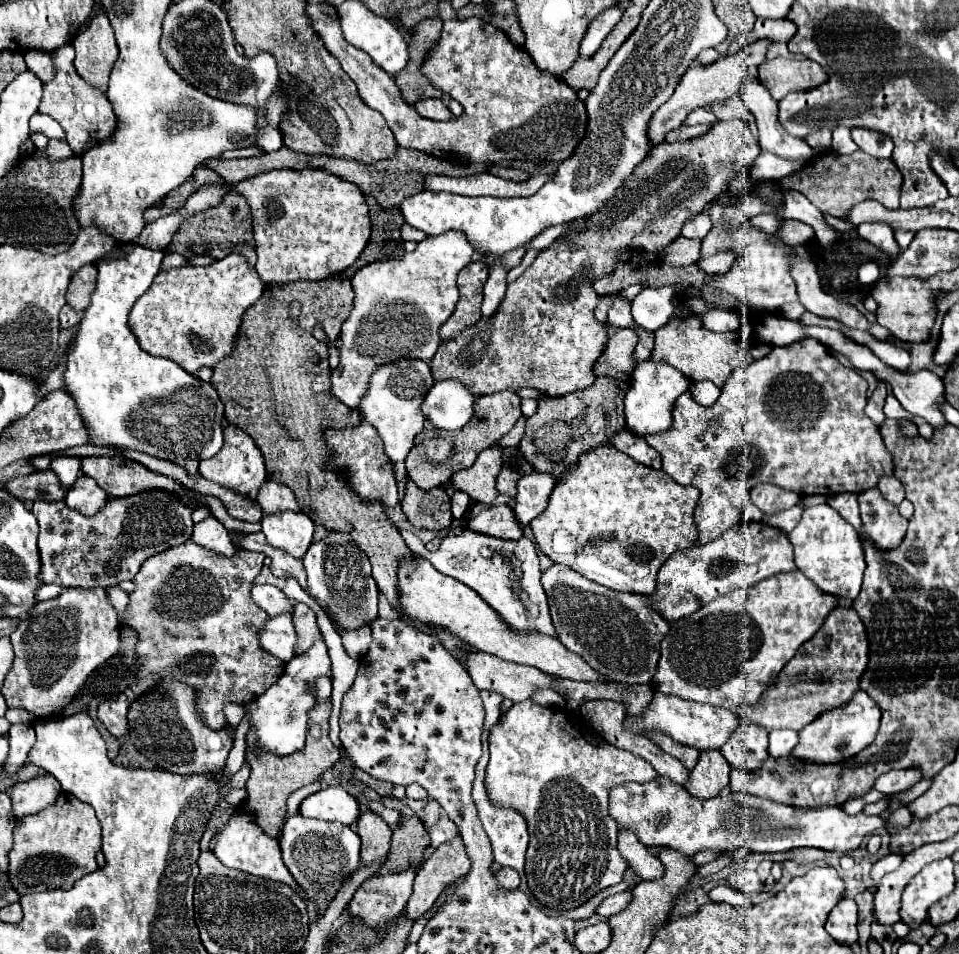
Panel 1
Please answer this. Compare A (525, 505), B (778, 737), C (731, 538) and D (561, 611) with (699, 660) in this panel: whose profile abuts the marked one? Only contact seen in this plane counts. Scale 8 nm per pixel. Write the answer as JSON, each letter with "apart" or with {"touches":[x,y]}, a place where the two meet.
{"A":"apart","B":"apart","C":{"touches":[731,592]},"D":{"touches":[659,654]}}

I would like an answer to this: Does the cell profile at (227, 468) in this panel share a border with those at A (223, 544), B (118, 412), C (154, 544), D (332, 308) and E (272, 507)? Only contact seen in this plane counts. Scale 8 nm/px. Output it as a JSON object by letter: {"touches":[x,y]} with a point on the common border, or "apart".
{"A":"apart","B":{"touches":[215,454]},"C":"apart","D":{"touches":[254,444]},"E":{"touches":[259,488]}}

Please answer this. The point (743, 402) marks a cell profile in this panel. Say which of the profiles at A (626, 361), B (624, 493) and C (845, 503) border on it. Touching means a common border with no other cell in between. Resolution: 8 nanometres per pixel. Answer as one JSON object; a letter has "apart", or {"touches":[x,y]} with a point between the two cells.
{"A":"apart","B":{"touches":[696,503]},"C":{"touches":[841,492]}}

